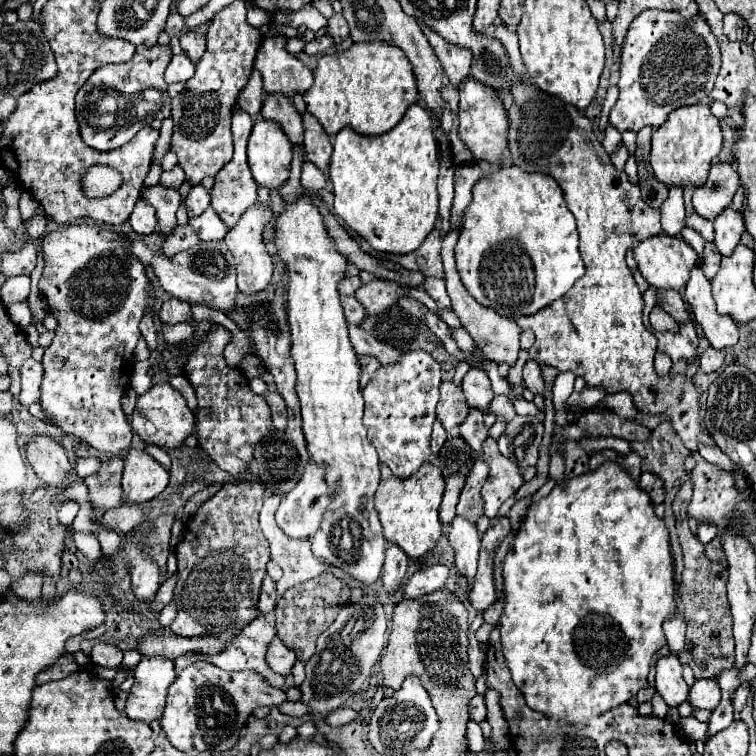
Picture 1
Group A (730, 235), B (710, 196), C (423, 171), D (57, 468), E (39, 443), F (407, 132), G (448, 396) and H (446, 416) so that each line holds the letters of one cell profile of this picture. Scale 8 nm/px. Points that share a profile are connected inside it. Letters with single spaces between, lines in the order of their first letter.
A
B
C F
D E
G H

